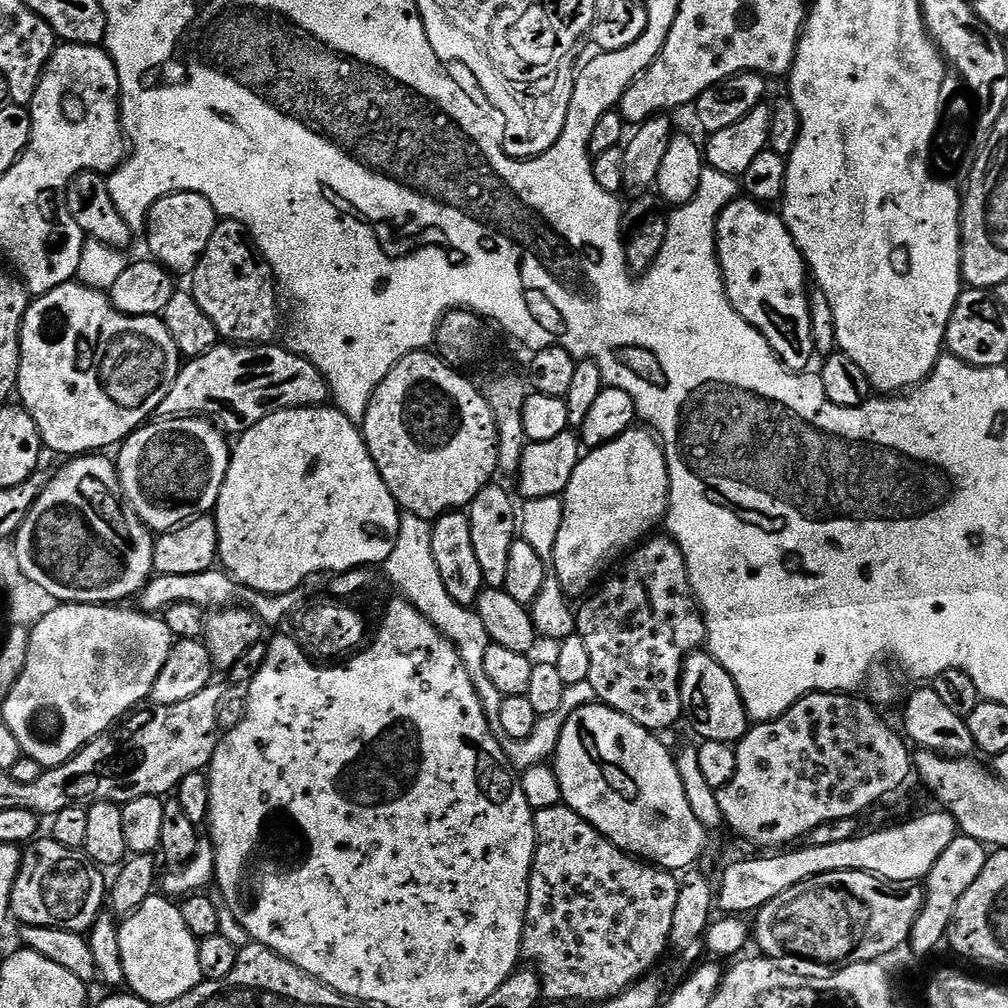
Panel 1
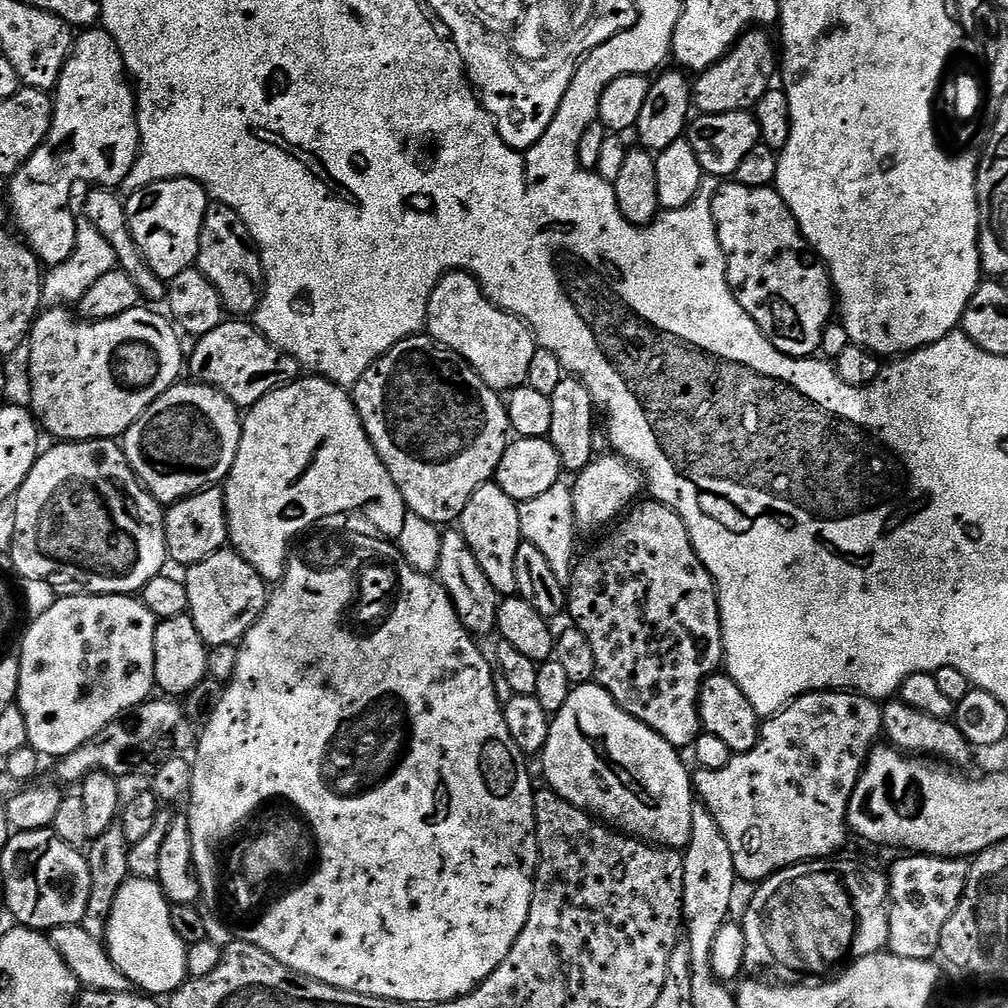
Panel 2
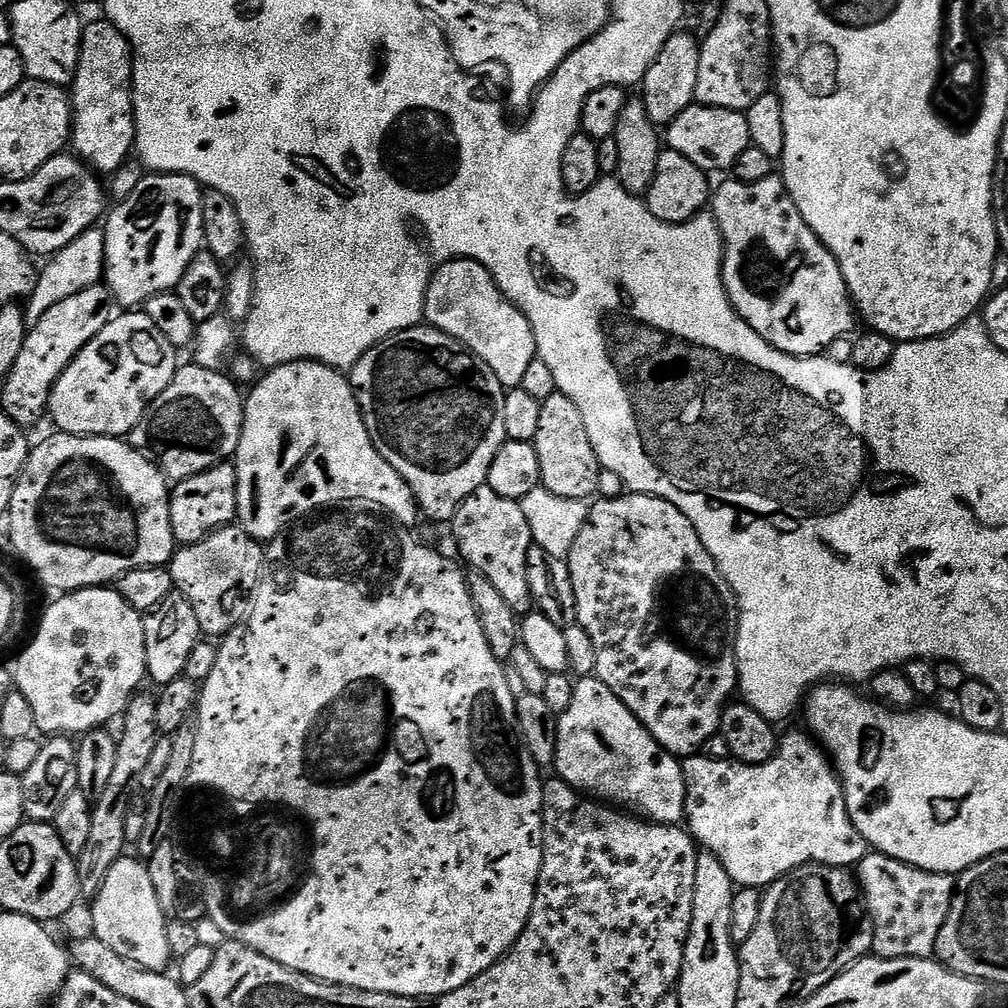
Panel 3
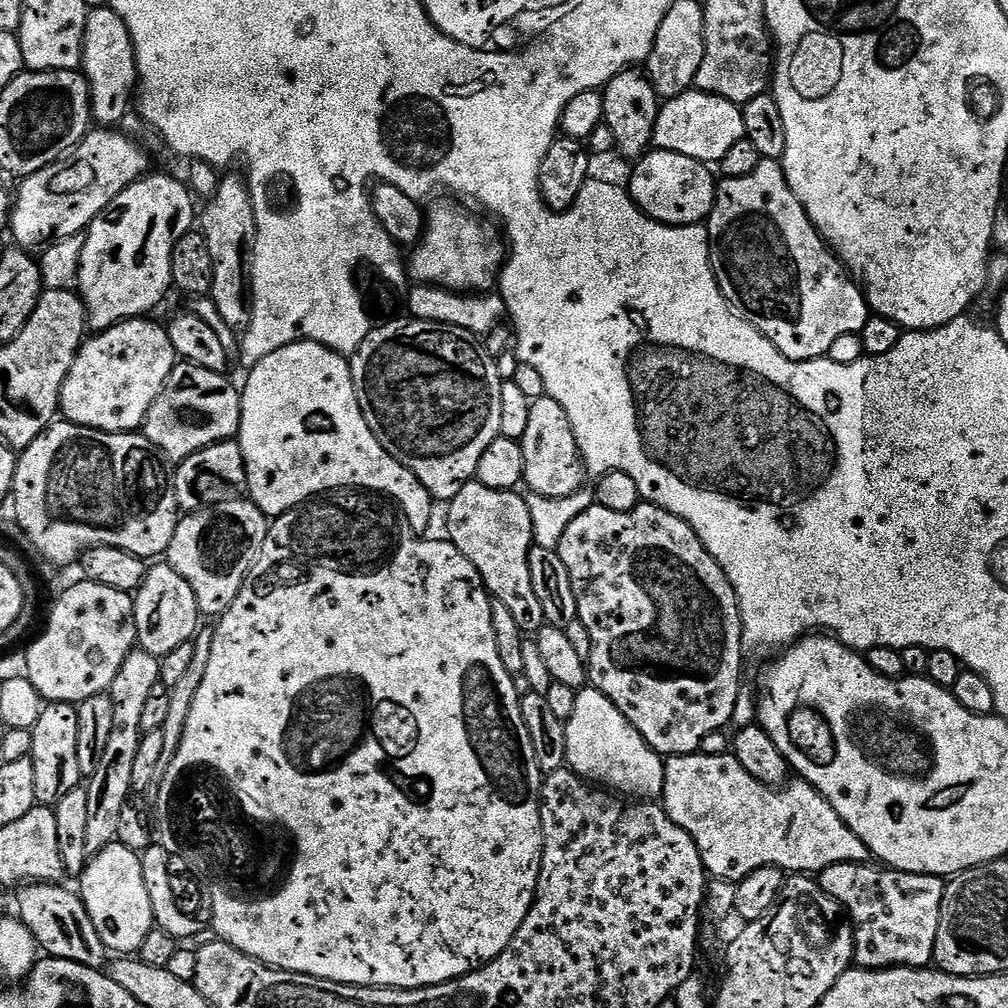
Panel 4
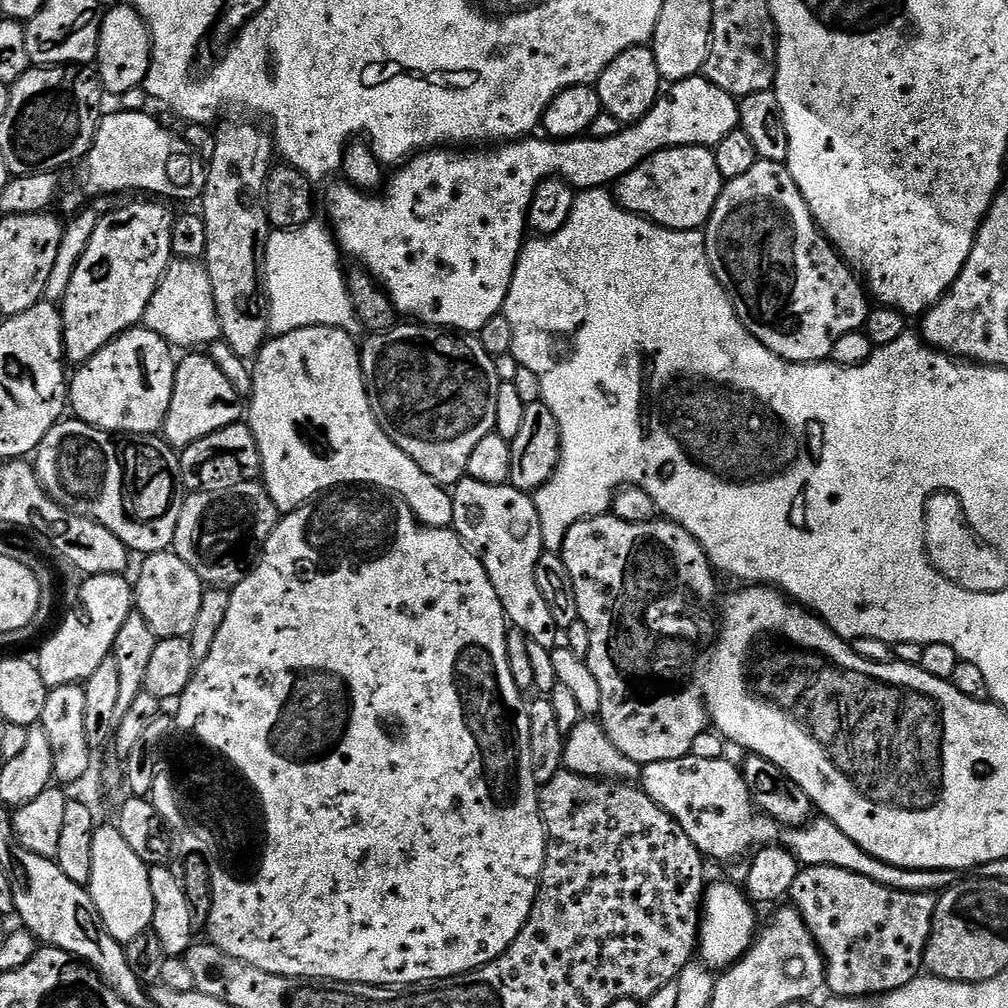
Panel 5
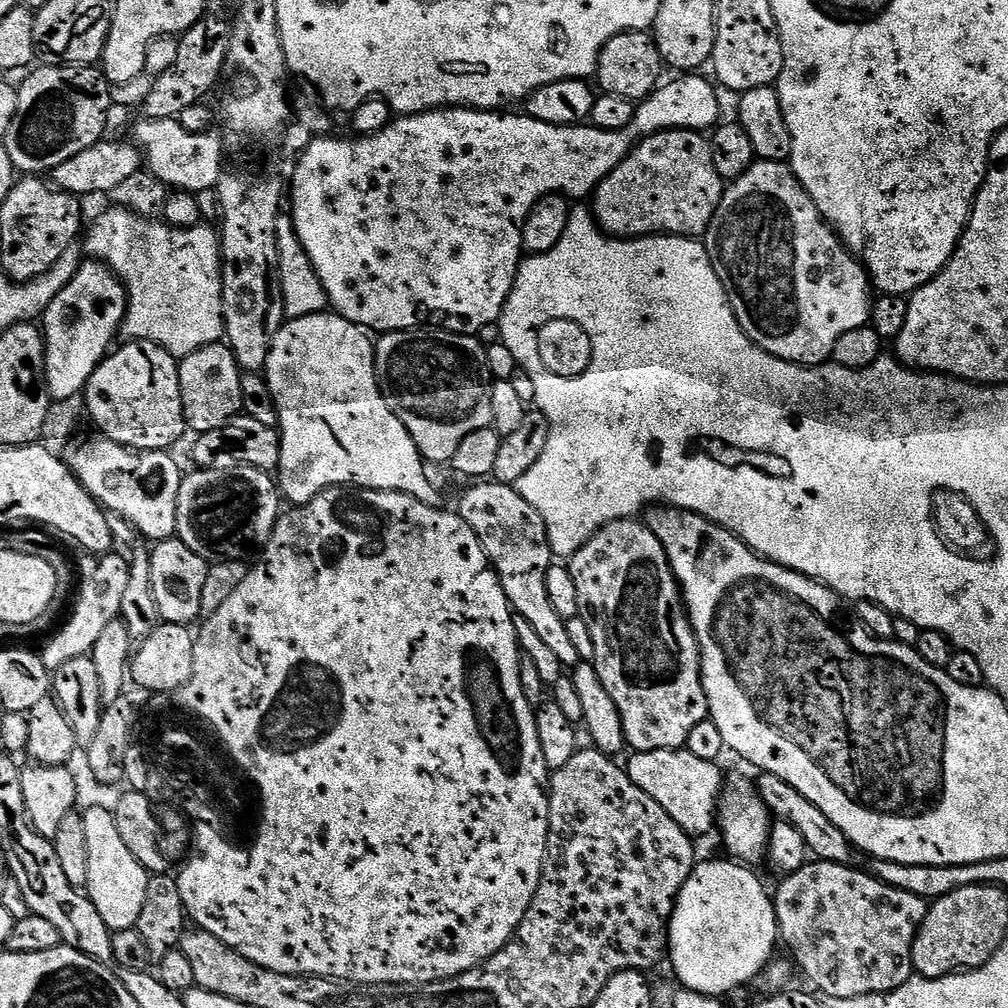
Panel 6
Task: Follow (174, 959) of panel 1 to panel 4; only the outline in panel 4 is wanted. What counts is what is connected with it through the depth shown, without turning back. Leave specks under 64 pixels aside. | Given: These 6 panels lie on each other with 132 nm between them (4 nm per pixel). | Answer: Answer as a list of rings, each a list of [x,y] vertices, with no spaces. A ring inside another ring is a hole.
[[[119,842],[108,844],[98,855],[91,857],[78,878],[78,895],[90,914],[90,922],[94,922],[94,930],[98,930],[98,938],[102,938],[105,949],[112,954],[139,953],[142,942],[146,942],[146,934],[154,927],[150,894],[146,894],[146,878],[142,878],[142,862],[137,849],[127,848]]]

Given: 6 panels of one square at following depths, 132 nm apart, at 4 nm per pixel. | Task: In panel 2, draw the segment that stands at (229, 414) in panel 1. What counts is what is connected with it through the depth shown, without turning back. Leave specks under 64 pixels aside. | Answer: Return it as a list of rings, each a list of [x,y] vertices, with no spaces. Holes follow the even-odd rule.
[[[228,318],[222,324],[215,326],[205,336],[199,337],[196,342],[196,349],[192,356],[186,360],[187,371],[192,371],[191,379],[201,384],[208,384],[211,388],[216,388],[230,402],[234,402],[241,410],[253,408],[266,394],[278,390],[287,384],[293,384],[301,375],[302,365],[288,352],[282,351],[277,344],[271,344],[267,338],[260,333],[260,329],[255,323],[244,318]]]

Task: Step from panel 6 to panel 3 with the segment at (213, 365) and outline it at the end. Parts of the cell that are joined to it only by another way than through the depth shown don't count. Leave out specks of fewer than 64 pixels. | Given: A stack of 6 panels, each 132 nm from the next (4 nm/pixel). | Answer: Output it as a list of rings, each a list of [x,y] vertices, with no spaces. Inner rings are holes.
[[[195,362],[177,367],[174,378],[158,398],[148,406],[144,416],[132,427],[130,443],[139,452],[156,461],[160,471],[169,481],[179,482],[194,474],[202,474],[214,466],[231,461],[238,450],[238,442],[242,438],[244,425],[245,397],[240,396],[241,389],[231,375],[215,372],[209,368],[198,366]]]

